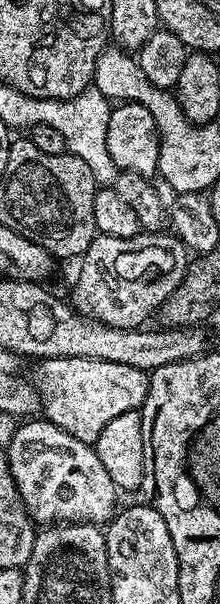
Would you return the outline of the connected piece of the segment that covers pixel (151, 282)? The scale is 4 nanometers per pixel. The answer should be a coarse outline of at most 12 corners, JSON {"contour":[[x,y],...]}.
{"contour":[[173,233],[98,234],[72,305],[145,327],[188,265]]}

